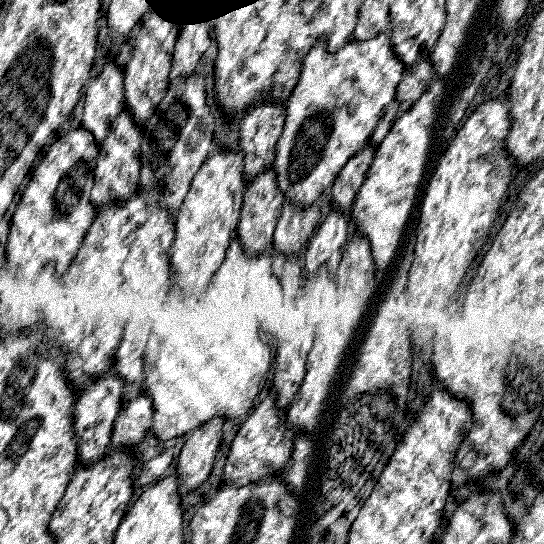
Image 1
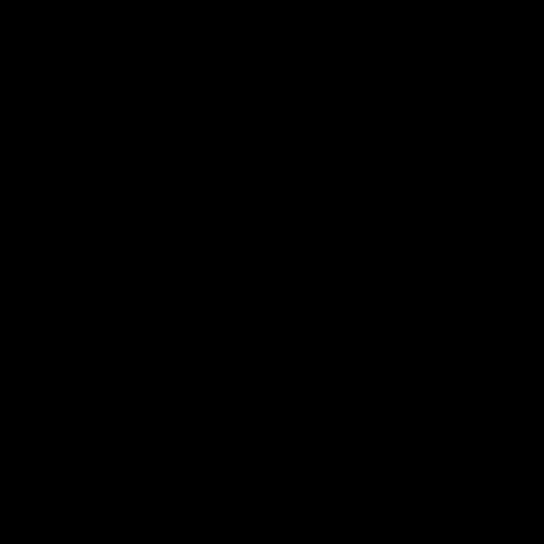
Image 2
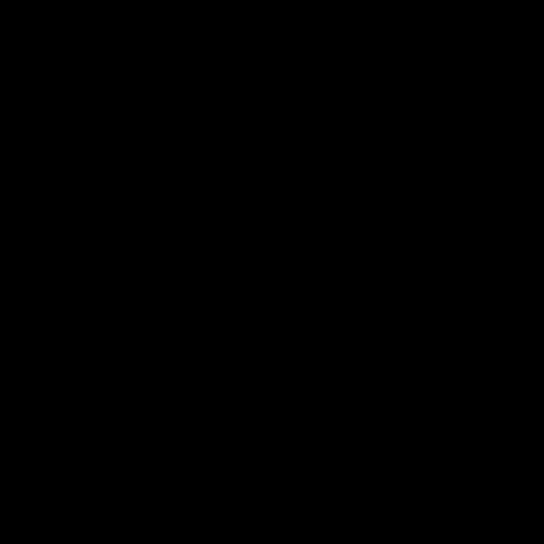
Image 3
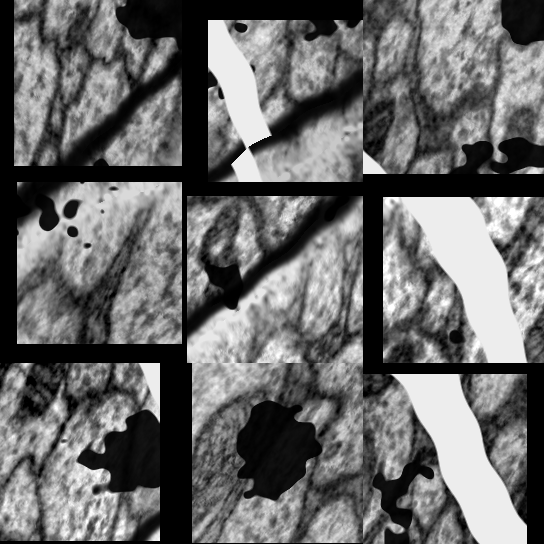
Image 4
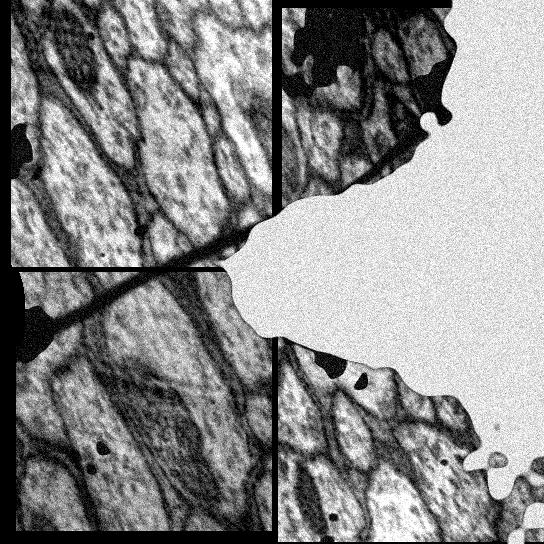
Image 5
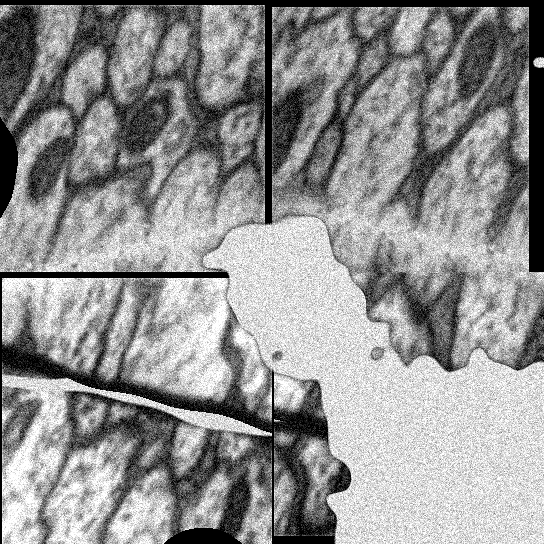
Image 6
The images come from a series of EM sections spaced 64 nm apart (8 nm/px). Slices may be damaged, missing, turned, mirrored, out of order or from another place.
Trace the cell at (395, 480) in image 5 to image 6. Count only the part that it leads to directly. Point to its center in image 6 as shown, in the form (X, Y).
(138, 540)

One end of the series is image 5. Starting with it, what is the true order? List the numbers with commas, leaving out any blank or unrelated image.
5, 6, 1, 4

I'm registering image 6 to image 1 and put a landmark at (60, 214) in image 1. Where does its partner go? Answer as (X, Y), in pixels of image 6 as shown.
(37, 199)

